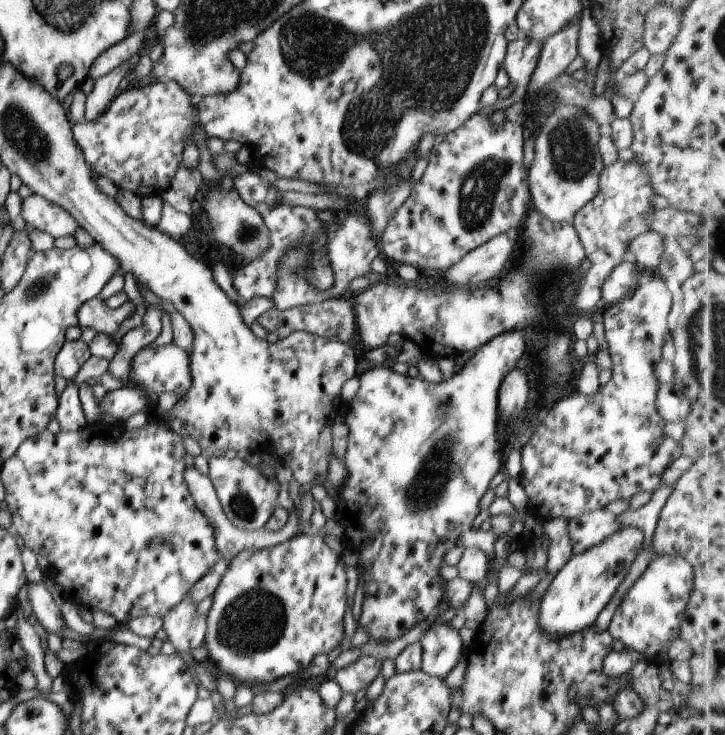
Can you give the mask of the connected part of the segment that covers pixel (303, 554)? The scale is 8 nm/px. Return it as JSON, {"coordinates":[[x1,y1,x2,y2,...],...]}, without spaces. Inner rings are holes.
{"coordinates":[[306,533,291,538,286,542,262,548,262,550,242,550,240,554,236,554,230,562,227,563,227,568,222,574,222,580,213,594,213,602,211,609,206,615,206,634,203,646,207,650,207,659,210,663,216,666,219,677,226,674,238,686,246,684,251,687,258,682,274,682,285,676,292,674,301,674,300,670,307,669,312,663,312,660,320,654,329,654,332,650,342,645,345,639,344,630,344,611,346,610,346,590,348,590,348,578,346,578,346,568,340,555,331,550,324,542,323,538,316,535,310,536]]}

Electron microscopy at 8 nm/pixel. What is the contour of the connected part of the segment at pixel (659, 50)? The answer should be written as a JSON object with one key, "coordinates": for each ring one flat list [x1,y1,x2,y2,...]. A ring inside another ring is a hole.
{"coordinates":[[660,4,646,13,644,22,644,47,650,56,665,54,680,30,680,18,676,8]]}

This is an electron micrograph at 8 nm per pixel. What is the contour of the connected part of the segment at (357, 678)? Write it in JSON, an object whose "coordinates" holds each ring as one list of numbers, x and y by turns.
{"coordinates":[[362,656,348,667,332,671,333,679,343,688,343,692,356,694,362,688,368,688,380,674,382,662,374,656]]}

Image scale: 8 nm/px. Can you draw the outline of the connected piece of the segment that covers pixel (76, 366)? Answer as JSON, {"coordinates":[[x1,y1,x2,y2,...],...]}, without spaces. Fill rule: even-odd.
{"coordinates":[[81,339,66,341,55,358,55,376,73,380,90,355,89,345]]}

